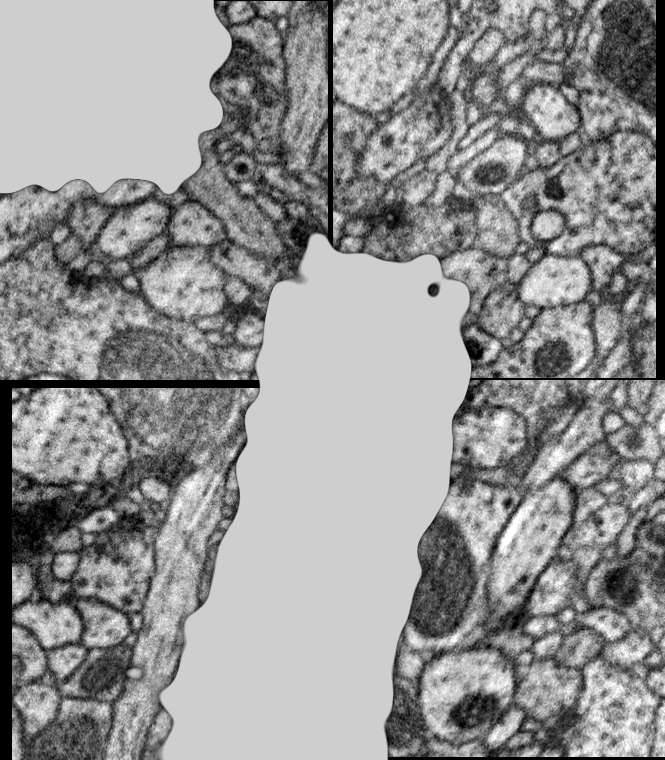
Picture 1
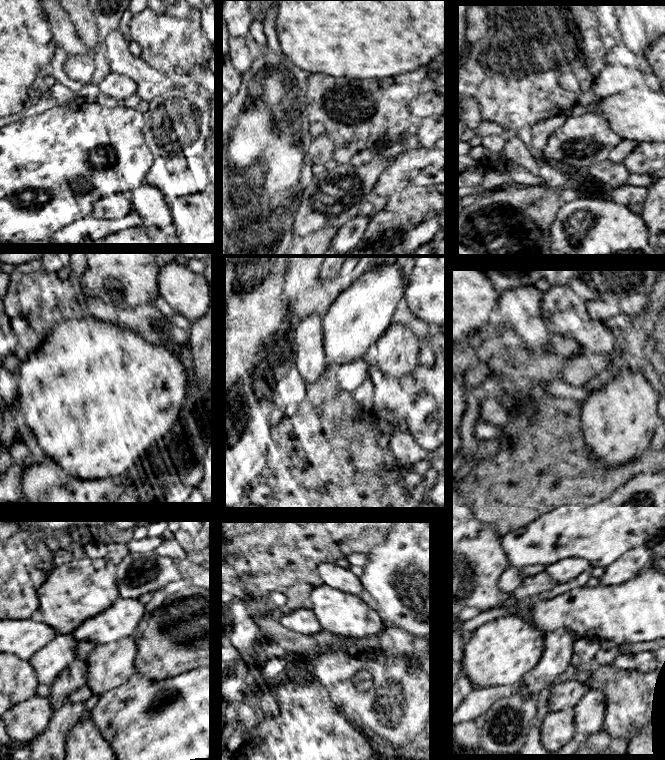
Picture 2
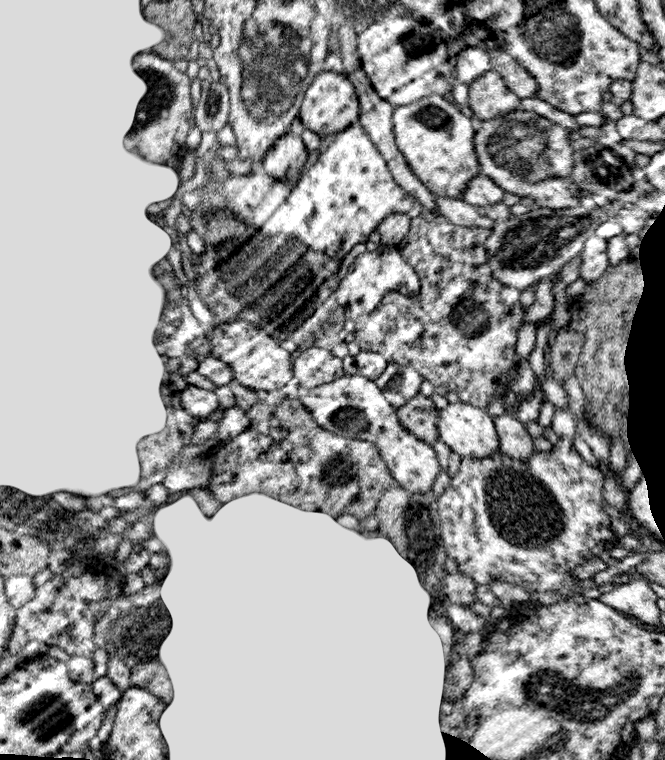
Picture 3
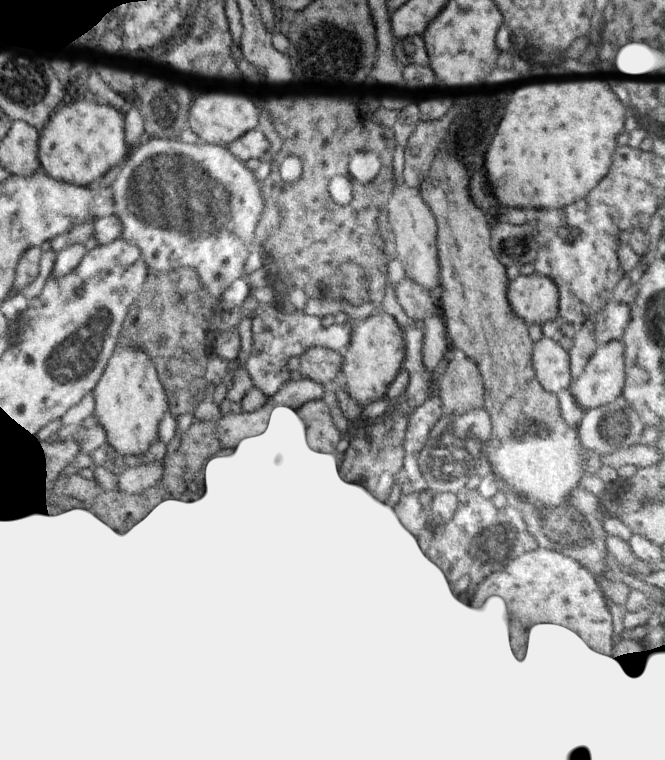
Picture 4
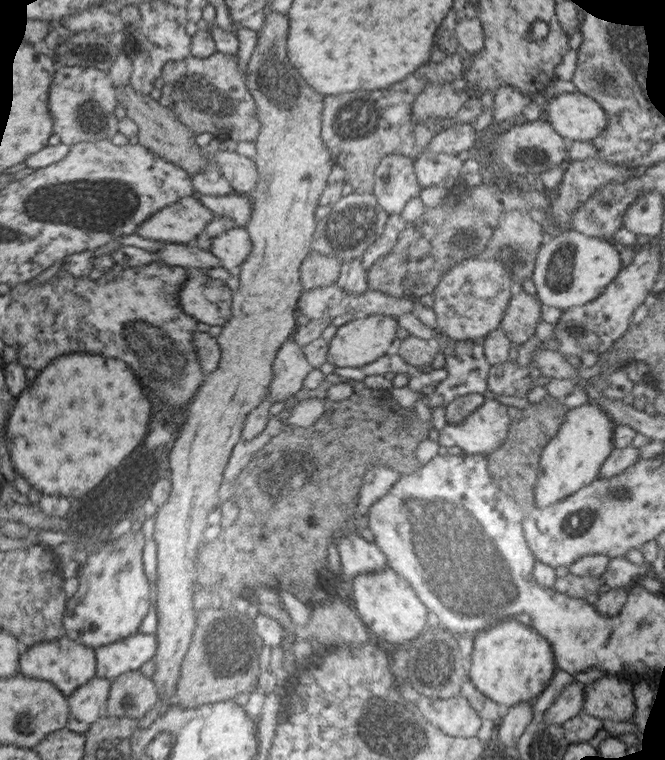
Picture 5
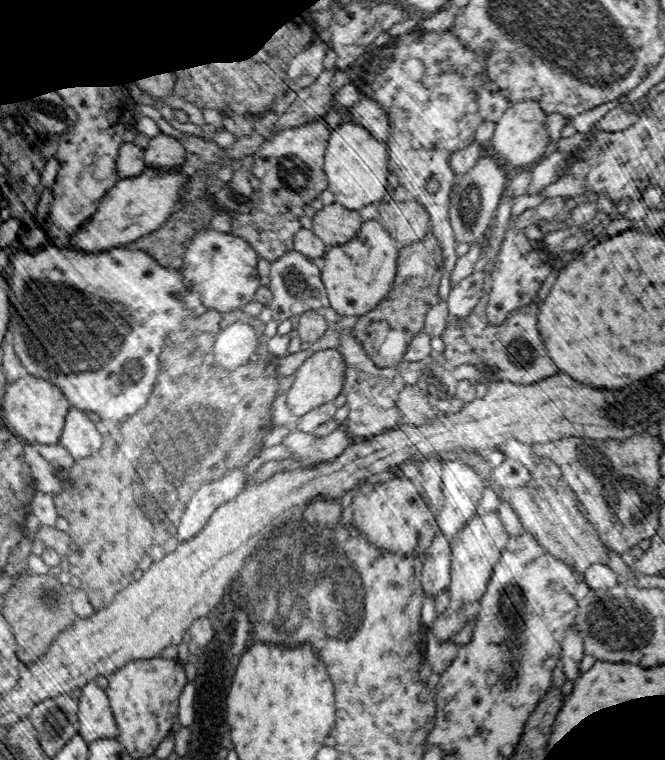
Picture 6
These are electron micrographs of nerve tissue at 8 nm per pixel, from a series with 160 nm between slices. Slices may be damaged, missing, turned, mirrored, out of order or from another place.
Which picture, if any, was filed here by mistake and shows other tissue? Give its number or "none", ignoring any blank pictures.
none

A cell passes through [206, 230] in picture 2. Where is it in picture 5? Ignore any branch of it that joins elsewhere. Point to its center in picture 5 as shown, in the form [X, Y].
[233, 248]

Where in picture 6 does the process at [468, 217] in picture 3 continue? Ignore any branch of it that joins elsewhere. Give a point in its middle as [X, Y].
[165, 151]

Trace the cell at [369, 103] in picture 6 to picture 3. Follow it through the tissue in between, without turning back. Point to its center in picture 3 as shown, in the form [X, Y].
[515, 442]

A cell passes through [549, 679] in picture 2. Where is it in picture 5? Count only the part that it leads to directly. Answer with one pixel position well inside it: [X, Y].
[571, 701]

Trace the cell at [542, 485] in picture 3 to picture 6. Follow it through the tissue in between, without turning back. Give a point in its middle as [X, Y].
[422, 77]

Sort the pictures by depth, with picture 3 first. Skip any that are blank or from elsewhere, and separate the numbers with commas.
3, 1, 6, 5, 4, 2

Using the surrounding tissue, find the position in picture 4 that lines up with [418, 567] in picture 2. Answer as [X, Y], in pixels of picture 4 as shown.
[192, 215]

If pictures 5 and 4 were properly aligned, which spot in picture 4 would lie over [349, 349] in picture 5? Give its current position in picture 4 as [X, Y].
[391, 325]

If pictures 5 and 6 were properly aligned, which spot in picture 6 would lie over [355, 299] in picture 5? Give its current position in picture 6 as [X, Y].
[367, 370]

